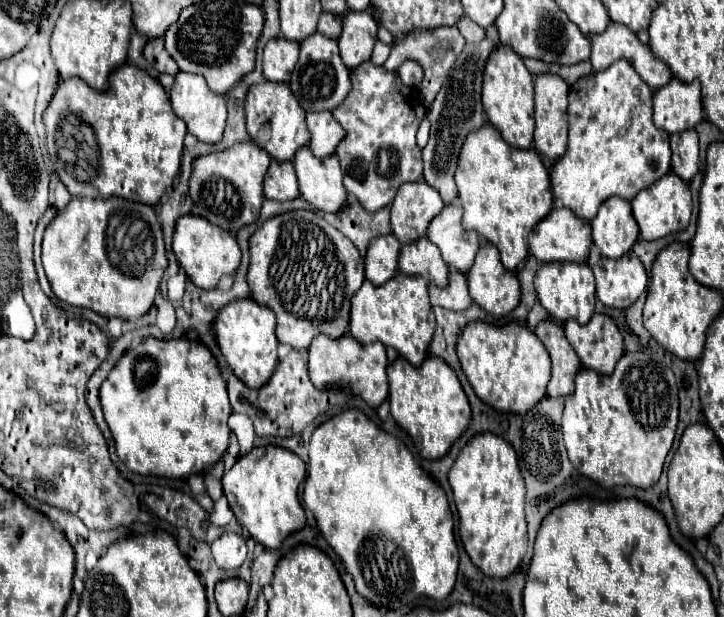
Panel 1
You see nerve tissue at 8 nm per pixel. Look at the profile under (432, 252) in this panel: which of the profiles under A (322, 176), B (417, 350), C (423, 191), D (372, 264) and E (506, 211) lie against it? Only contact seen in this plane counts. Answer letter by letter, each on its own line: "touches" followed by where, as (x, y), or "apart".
A: apart
B: touches (415, 275)
C: touches (415, 240)
D: touches (398, 259)
E: apart

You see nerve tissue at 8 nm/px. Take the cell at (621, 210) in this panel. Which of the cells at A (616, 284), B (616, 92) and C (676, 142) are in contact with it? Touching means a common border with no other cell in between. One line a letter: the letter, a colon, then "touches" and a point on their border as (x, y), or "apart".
A: touches (616, 258)
B: touches (606, 199)
C: apart

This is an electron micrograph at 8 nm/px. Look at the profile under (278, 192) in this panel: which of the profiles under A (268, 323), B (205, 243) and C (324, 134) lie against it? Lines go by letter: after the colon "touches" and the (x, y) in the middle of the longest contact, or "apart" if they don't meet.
A: apart
B: apart
C: apart

